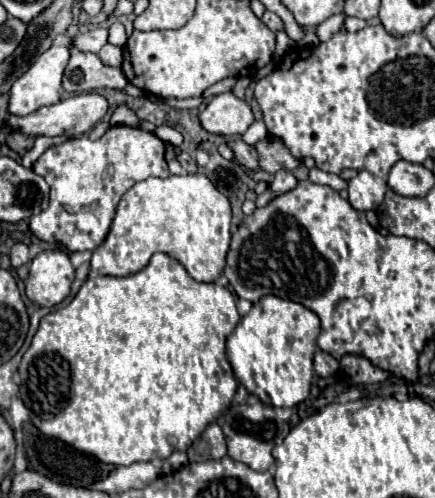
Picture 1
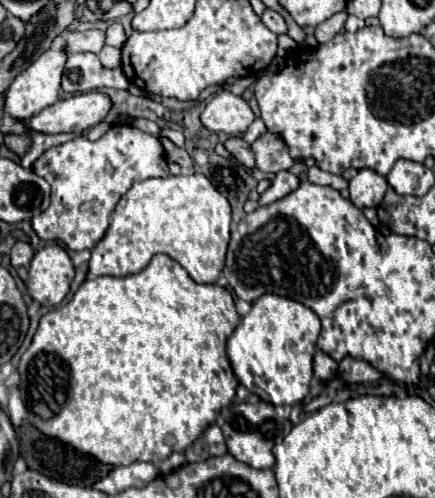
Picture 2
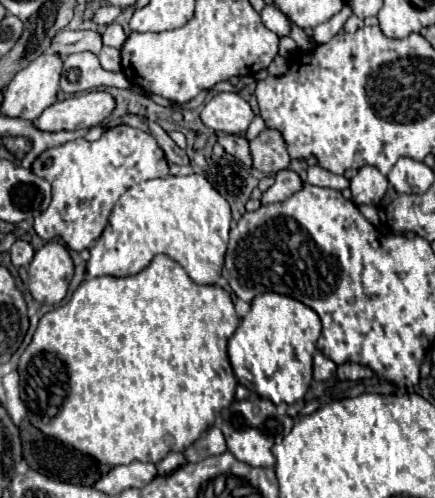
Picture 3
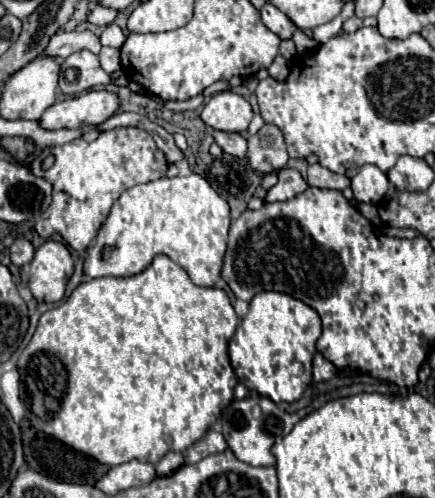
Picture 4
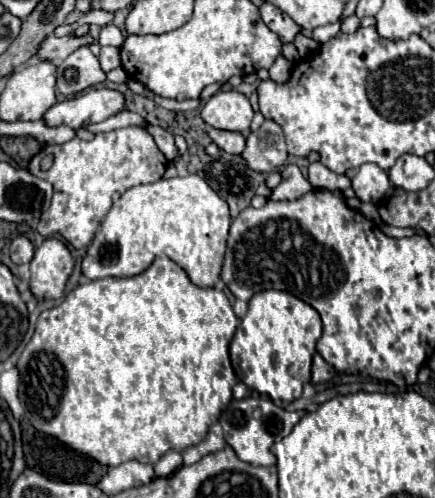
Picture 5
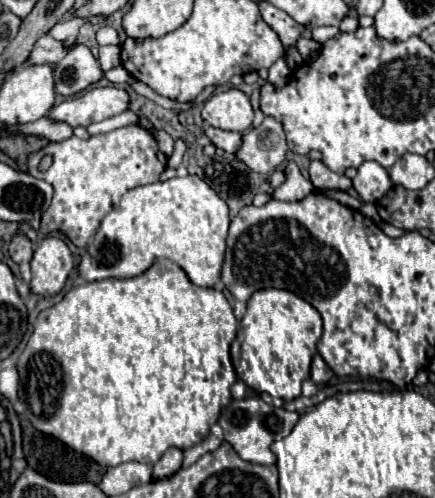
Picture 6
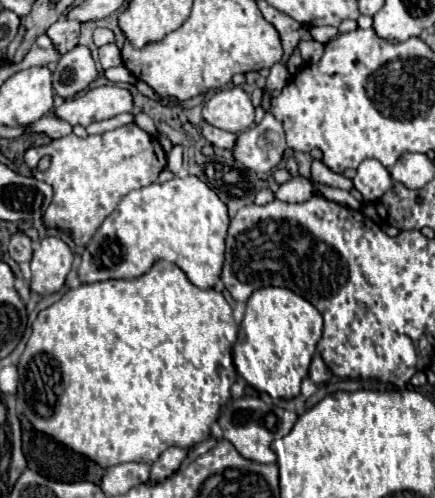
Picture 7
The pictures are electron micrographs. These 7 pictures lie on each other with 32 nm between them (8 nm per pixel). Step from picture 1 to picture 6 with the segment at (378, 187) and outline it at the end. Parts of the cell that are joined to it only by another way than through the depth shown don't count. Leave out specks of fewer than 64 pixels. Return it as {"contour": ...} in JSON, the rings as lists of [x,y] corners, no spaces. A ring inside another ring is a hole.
{"contour":[[[374,160],[360,164],[358,174],[354,176],[352,182],[354,182],[354,188],[360,194],[362,202],[378,202],[380,196],[384,196],[388,192],[388,188],[392,188],[388,170],[382,168]]]}

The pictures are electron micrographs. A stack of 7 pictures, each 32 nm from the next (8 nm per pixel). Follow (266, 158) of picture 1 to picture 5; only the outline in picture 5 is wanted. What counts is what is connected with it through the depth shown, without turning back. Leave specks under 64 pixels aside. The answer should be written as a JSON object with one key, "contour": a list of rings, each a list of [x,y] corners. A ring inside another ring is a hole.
{"contour":[[[264,120],[264,124],[256,130],[246,134],[246,146],[242,150],[242,158],[254,172],[274,172],[282,164],[286,164],[288,152],[286,152],[286,142],[284,142],[284,132],[274,120]]]}

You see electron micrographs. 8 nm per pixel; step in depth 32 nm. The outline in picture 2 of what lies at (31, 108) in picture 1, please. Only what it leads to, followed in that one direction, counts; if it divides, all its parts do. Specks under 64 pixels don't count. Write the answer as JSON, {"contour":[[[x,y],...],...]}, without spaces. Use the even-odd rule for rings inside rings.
{"contour":[[[52,46],[48,52],[44,52],[38,60],[34,60],[24,72],[16,76],[16,80],[10,84],[6,90],[6,102],[4,102],[4,112],[10,114],[12,118],[28,120],[40,114],[46,106],[52,106],[60,98],[60,78],[64,72],[66,64],[66,52],[60,52],[60,48]]]}

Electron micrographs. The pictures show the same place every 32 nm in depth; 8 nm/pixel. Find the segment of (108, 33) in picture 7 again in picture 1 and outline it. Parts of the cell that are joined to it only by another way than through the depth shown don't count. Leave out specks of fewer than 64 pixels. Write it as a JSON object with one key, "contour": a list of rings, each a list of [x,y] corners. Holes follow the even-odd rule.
{"contour":[[[114,22],[108,28],[108,42],[114,46],[120,46],[120,48],[126,44],[126,32],[124,32],[124,26],[120,22]]]}

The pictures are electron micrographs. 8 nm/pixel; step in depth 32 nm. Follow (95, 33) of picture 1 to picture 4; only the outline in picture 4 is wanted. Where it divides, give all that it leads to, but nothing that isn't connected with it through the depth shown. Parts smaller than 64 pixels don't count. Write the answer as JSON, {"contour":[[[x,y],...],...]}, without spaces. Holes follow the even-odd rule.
{"contour":[[[90,30],[54,34],[54,36],[50,36],[50,42],[48,42],[48,46],[44,48],[42,54],[50,56],[50,58],[56,58],[56,60],[64,60],[72,52],[78,52],[78,50],[84,50],[84,48],[94,52],[94,54],[98,54],[100,48],[102,48],[98,36],[94,36]]]}

